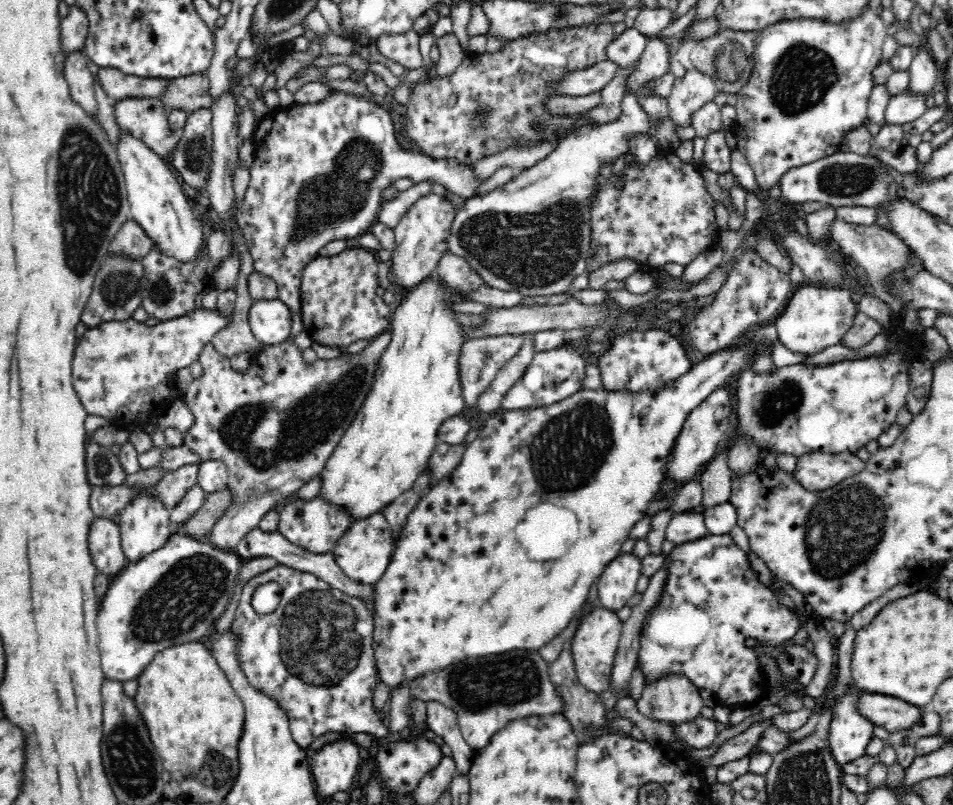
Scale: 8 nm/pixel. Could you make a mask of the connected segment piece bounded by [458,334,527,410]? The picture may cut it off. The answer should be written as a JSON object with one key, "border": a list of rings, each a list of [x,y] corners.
{"border":[[[500,334],[500,336],[484,336],[484,338],[470,339],[462,346],[460,354],[460,381],[462,381],[463,398],[466,408],[476,410],[478,402],[486,388],[496,378],[497,371],[506,366],[524,346],[527,334]]]}

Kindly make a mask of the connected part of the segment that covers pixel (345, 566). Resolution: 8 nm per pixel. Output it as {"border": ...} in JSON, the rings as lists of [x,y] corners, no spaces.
{"border":[[[372,513],[370,516],[358,519],[346,530],[343,538],[338,540],[332,554],[343,573],[358,584],[374,584],[384,572],[391,559],[395,538],[393,528],[388,524],[384,513]]]}

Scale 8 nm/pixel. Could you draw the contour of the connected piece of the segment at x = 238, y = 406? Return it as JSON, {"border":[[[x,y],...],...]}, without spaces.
{"border":[[[385,332],[358,353],[348,353],[334,359],[318,359],[307,364],[302,358],[302,349],[289,340],[254,353],[245,371],[234,370],[229,358],[210,343],[204,346],[198,358],[203,375],[190,383],[182,397],[194,415],[194,424],[188,430],[184,444],[198,453],[203,461],[221,460],[229,472],[227,486],[234,491],[232,507],[214,523],[205,542],[220,550],[234,550],[243,536],[259,524],[264,514],[292,499],[304,484],[324,471],[332,452],[335,452],[356,412],[363,406],[377,360],[389,342],[390,334]]]}

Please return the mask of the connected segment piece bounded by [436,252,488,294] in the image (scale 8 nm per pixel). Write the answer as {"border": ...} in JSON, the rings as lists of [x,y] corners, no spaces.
{"border":[[[452,252],[444,254],[436,272],[445,282],[448,282],[451,288],[467,294],[476,293],[488,286],[484,278],[479,276],[472,265],[466,261],[466,258]]]}

